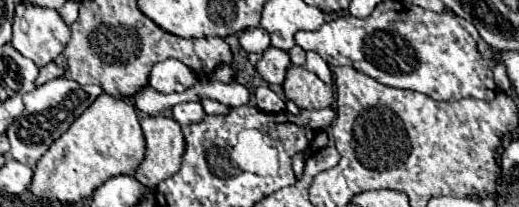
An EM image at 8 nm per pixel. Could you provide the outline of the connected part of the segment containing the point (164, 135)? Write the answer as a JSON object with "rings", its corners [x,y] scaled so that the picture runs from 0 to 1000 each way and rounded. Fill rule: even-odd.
{"rings":[[[277,560],[270,580],[281,667],[281,754],[258,860],[297,918],[312,870],[347,821],[355,744],[355,657],[347,599],[328,560]]]}

